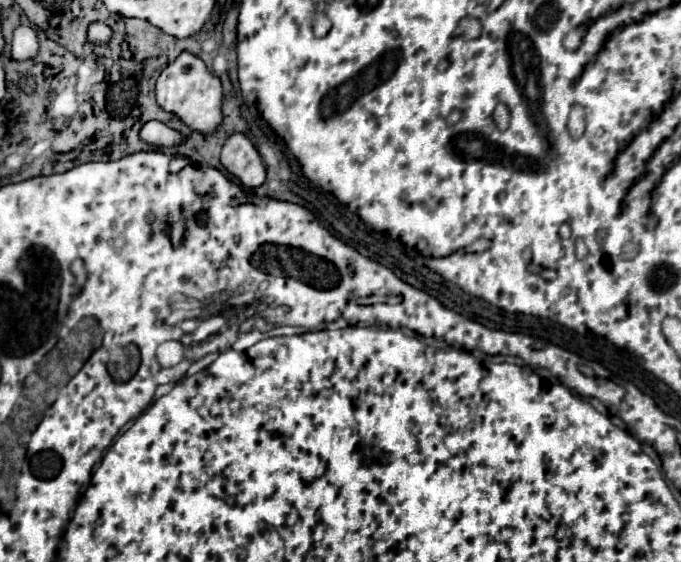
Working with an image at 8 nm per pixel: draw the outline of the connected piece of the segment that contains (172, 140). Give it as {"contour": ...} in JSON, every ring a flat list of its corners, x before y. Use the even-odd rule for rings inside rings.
{"contour":[[146,122,144,128,140,130,140,136,142,140,146,140,148,144,154,144,154,146,172,146,172,144,178,144,182,140,182,136,168,128,166,124,162,122]]}

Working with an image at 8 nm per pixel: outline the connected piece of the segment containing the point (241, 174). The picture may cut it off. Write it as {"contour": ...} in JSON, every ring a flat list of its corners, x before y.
{"contour":[[234,132,226,138,222,146,220,162,246,188,252,188,252,186,256,188,266,180,266,166,260,154,242,132]]}

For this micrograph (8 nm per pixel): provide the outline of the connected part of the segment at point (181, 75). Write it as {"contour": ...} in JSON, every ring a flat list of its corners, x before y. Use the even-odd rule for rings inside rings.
{"contour":[[182,52,172,64,168,64,156,80,156,100,166,110,176,114,192,132,218,132,222,126,222,84,214,76,204,60,190,52]]}

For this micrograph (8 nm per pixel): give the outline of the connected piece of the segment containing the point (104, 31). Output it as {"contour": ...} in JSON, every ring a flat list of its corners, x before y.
{"contour":[[90,24,90,28,88,28,88,40,96,42,96,44,108,42,110,40,110,28,104,26,104,24]]}

